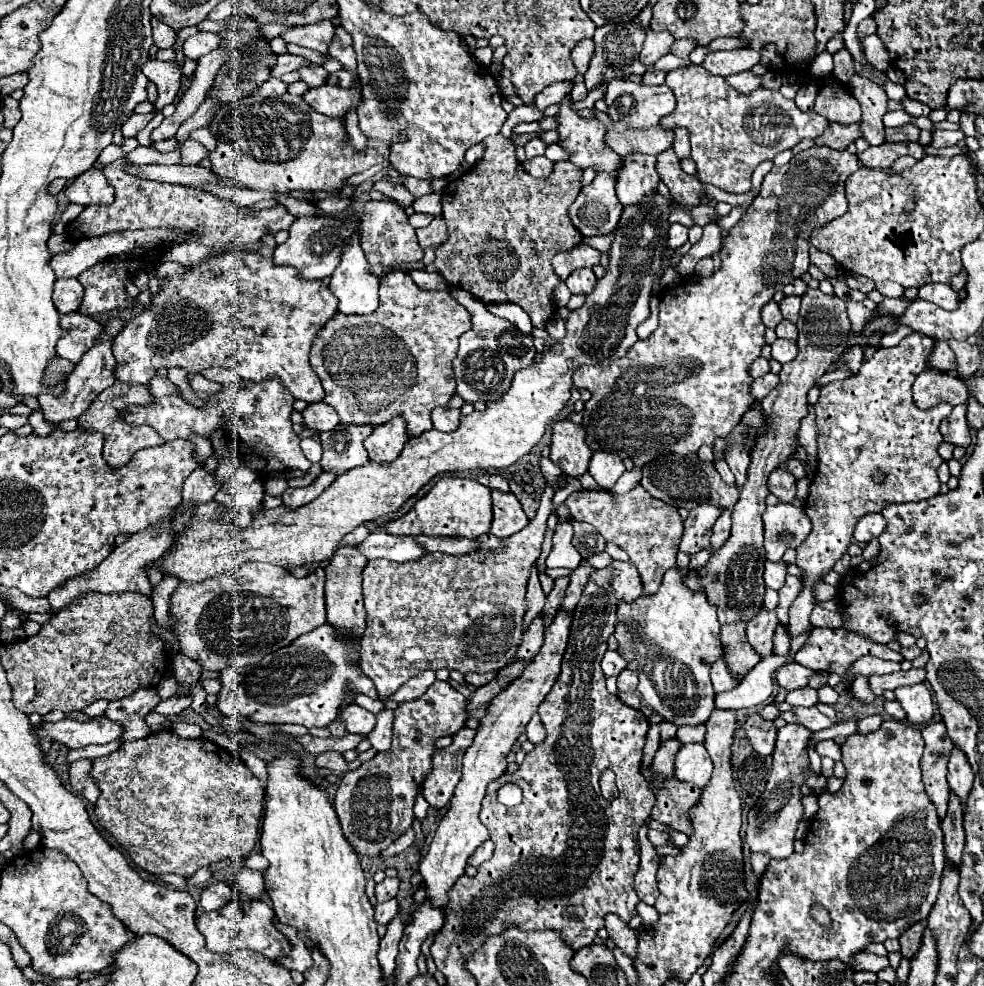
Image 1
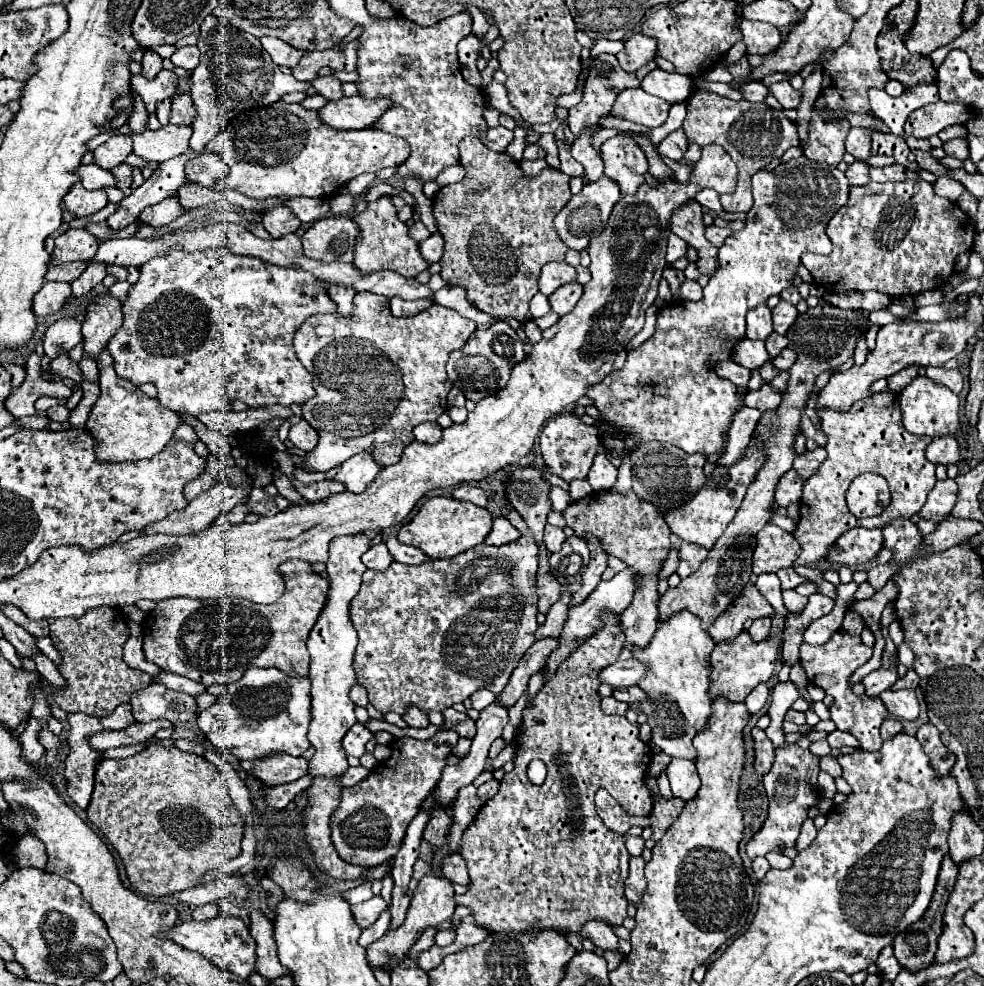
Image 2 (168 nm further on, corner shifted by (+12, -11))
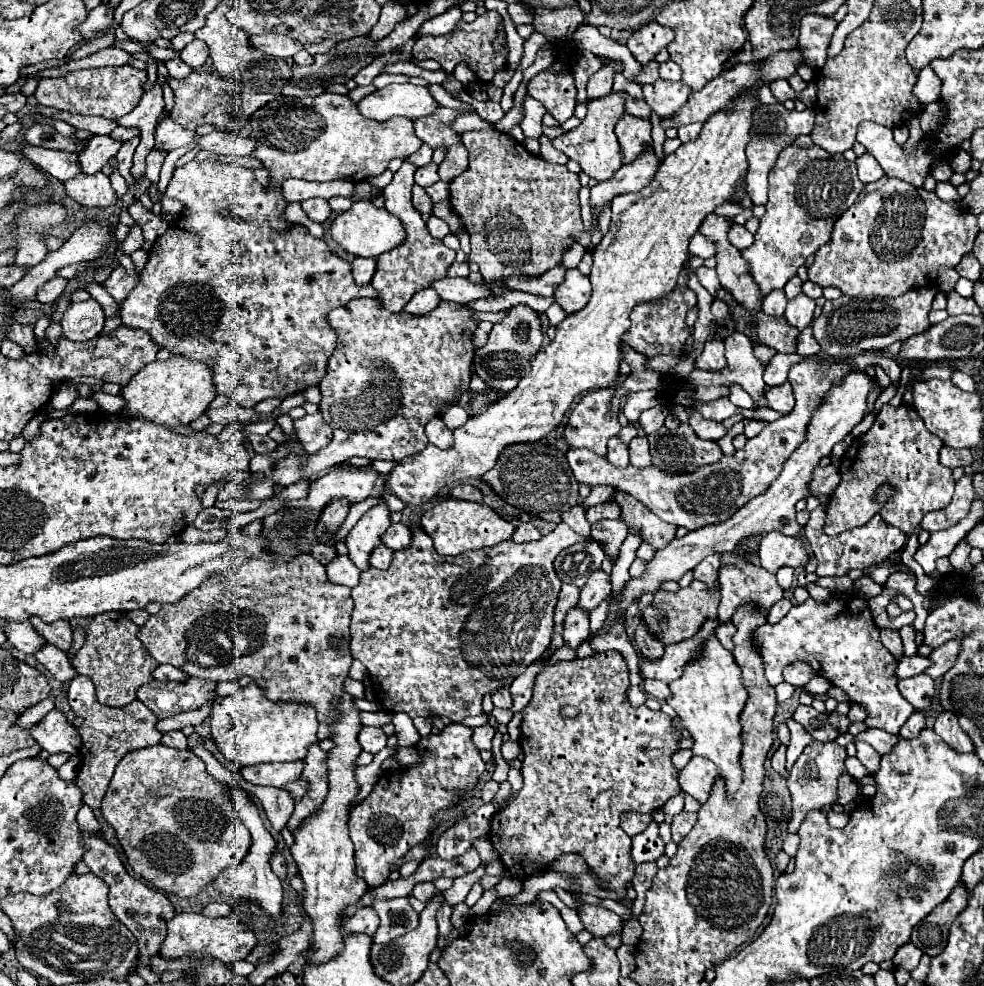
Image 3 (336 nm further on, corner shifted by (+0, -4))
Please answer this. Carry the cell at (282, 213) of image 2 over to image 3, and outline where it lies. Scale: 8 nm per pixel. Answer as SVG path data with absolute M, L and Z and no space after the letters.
M310 198L310 200L302 200L300 204L306 216L314 222L324 222L330 216L330 206L328 206L328 200L324 198Z

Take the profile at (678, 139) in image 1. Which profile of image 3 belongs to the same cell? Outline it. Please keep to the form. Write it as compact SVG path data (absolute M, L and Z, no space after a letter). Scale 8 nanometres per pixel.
M700 122L680 126L680 128L678 128L678 138L680 138L684 144L686 144L686 142L692 142L692 140L696 140L696 136L700 134L700 130L702 130L702 124L700 124Z

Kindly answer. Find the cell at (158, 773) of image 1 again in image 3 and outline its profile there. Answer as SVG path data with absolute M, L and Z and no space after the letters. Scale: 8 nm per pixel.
M164 744L132 750L118 762L100 812L114 826L132 870L154 888L182 898L196 896L222 870L244 860L252 842L224 796L224 782L210 776L194 752Z

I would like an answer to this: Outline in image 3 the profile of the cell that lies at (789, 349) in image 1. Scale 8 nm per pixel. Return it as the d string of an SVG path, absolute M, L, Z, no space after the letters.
M804 328L798 336L798 348L796 348L796 354L800 354L802 358L808 358L808 356L814 356L820 352L820 346L816 344L814 336L812 336L812 328Z

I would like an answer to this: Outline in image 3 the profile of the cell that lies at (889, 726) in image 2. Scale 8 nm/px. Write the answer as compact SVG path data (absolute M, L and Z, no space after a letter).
M914 712L908 720L906 720L906 724L900 728L900 738L916 738L918 734L920 734L920 730L924 728L924 716L922 716L922 712Z

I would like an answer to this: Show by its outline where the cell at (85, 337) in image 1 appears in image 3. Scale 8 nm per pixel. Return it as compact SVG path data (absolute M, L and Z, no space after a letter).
M94 298L86 302L72 302L62 316L62 336L74 342L90 340L100 334L104 320L106 316Z

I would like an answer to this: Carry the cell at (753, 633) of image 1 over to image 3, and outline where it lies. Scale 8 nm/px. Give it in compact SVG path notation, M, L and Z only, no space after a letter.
M782 598L780 602L776 602L776 604L770 608L766 622L768 622L768 624L776 624L776 622L780 622L780 618L784 618L784 616L788 614L790 608L792 608L792 602L790 602L788 598Z

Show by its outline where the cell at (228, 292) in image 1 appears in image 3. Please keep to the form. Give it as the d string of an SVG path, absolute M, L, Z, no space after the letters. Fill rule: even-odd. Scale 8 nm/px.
M192 160L186 166L174 170L172 180L170 180L164 196L180 198L180 202L192 210L192 216L180 216L180 220L172 222L168 226L168 230L154 242L154 246L150 250L150 258L148 258L144 270L140 272L136 288L122 302L122 308L120 308L122 324L128 326L128 328L148 332L152 342L160 350L166 348L174 356L184 356L188 360L208 364L208 368L212 370L216 394L218 396L226 394L226 396L230 396L232 402L236 402L244 408L252 408L260 400L266 400L266 398L280 398L282 400L290 394L304 392L310 386L318 386L324 380L324 376L328 374L326 372L326 360L328 360L328 356L330 356L330 352L334 350L334 344L336 344L336 334L326 324L328 312L336 306L344 306L346 302L350 302L354 298L362 298L362 296L378 298L376 290L372 286L356 286L354 278L352 278L352 272L350 272L350 264L346 260L332 254L330 248L326 246L326 242L320 240L320 238L314 238L302 224L284 220L282 212L286 208L286 202L284 202L280 190L262 190L260 182L254 178L250 168L244 168L244 166L238 166L238 164L218 164L218 162L196 162L196 160ZM224 208L232 210L238 216L238 220L222 216L220 210L224 210Z

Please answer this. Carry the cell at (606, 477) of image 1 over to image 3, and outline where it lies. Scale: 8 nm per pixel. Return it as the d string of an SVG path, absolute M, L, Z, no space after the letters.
M614 436L608 442L608 456L606 458L610 464L616 464L616 468L626 468L628 466L628 446Z

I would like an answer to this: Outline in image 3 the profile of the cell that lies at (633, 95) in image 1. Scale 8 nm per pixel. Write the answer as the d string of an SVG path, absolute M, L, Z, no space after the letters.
M656 80L654 84L644 84L644 100L662 120L674 116L690 96L690 88L684 82L664 82Z

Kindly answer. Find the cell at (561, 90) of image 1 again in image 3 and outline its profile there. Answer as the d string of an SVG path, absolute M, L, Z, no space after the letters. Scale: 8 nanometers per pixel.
M614 62L612 66L600 68L596 74L592 74L590 80L588 80L588 84L586 84L586 94L588 94L588 98L606 96L606 94L612 90L612 76L614 76L616 70L620 70L620 64L618 64L618 62Z

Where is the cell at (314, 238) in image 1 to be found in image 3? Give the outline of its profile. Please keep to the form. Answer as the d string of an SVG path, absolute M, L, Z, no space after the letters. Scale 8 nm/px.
M354 202L350 210L338 214L330 224L330 236L336 240L344 252L362 258L374 258L380 252L388 252L404 240L404 228L396 216L384 212L384 208L376 208L372 202Z

